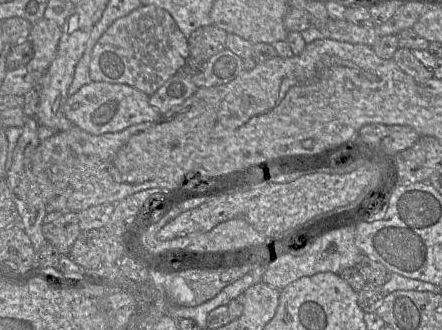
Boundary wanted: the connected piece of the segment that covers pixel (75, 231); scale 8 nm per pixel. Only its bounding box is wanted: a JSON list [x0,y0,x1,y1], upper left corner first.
[42,211,81,255]

